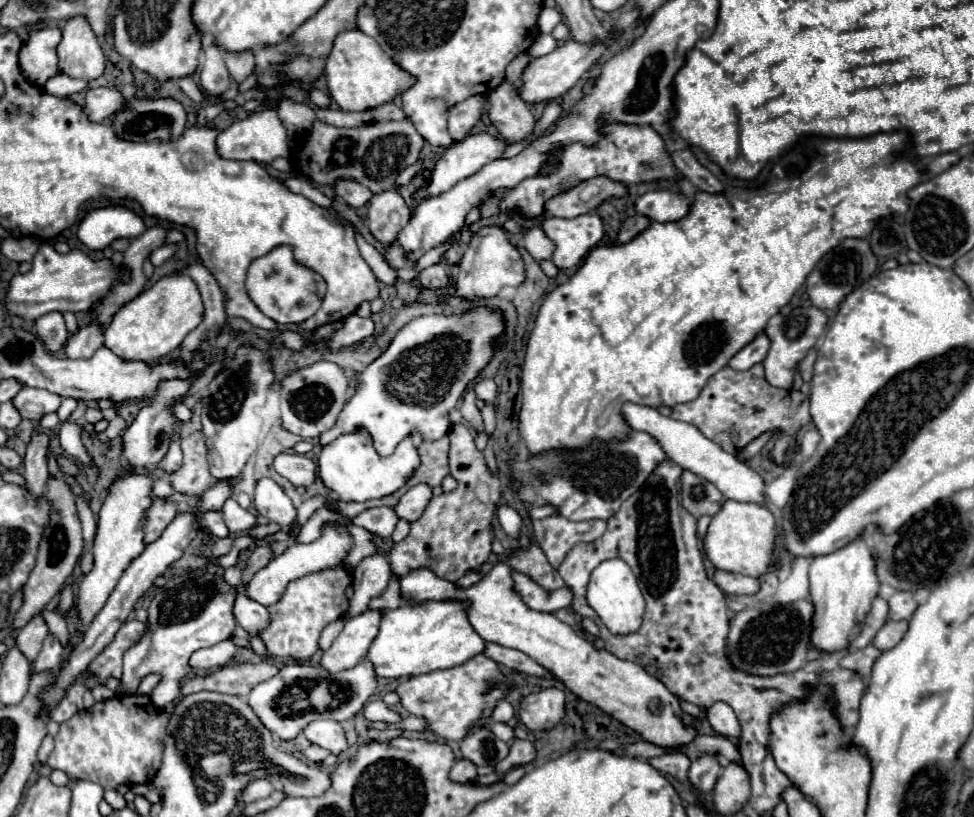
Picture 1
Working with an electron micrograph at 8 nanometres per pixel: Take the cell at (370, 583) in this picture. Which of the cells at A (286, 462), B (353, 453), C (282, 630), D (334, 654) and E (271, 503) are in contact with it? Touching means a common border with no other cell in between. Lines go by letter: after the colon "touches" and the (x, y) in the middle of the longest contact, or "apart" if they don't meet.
A: apart
B: apart
C: touches (350, 594)
D: touches (357, 614)
E: apart

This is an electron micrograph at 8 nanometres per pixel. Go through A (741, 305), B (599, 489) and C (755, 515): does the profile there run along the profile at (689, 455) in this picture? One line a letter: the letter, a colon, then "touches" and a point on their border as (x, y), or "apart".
A: touches (637, 404)
B: touches (655, 440)
C: touches (744, 501)

